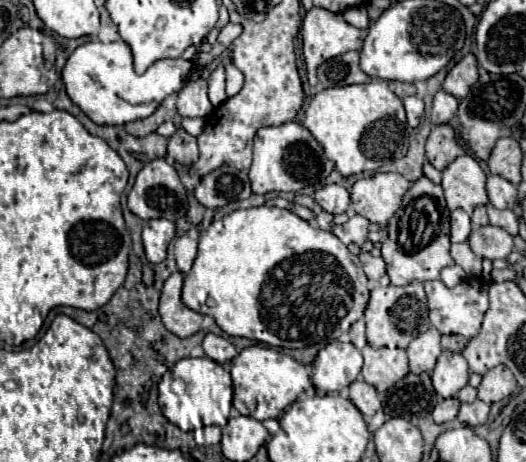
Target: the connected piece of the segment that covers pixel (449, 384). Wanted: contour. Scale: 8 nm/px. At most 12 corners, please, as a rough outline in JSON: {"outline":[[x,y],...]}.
{"outline":[[441,352],[433,388],[453,398],[467,384],[467,360]]}

